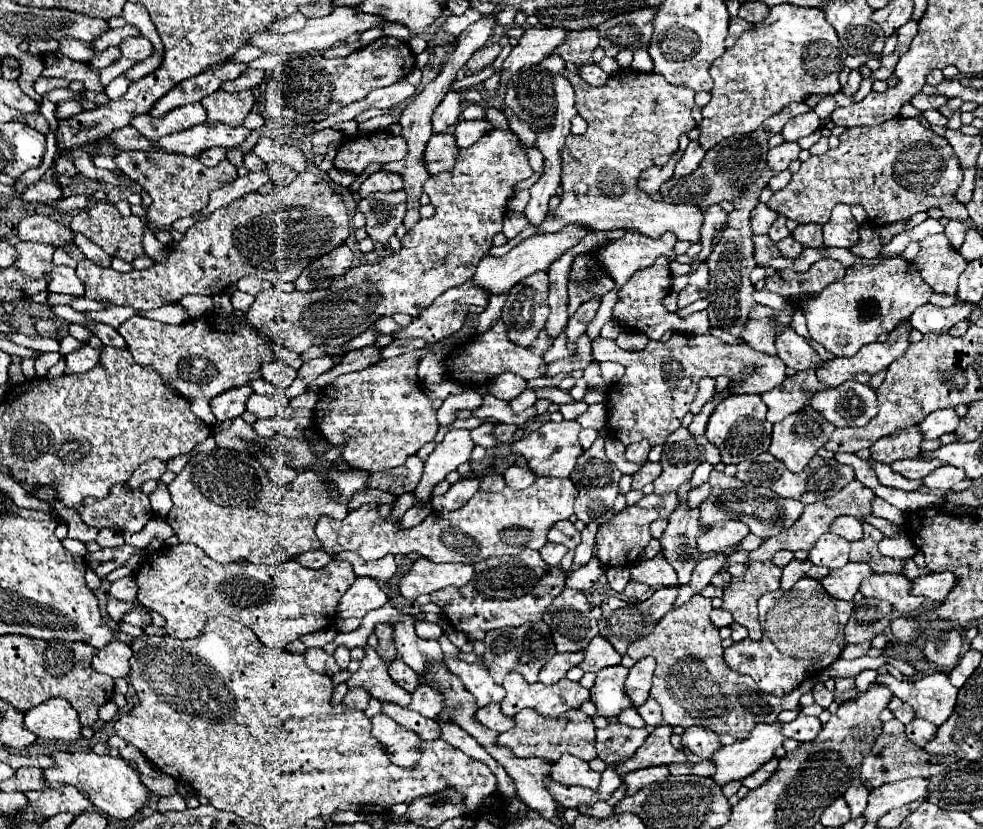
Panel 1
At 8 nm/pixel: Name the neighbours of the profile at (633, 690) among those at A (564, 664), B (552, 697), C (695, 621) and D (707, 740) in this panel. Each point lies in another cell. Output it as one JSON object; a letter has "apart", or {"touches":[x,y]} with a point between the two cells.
{"A":"apart","B":"apart","C":{"touches":[651,682]},"D":"apart"}

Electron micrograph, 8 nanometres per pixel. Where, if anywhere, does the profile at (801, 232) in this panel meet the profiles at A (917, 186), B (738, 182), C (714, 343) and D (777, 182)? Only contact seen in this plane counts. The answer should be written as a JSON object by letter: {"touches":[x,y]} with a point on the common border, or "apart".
{"A":{"touches":[811,222]},"B":"apart","C":"apart","D":"apart"}

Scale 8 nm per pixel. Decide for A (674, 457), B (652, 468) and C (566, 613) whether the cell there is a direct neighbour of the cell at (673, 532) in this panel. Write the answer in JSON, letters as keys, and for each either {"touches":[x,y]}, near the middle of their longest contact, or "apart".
{"A":{"touches":[682,483]},"B":"apart","C":"apart"}

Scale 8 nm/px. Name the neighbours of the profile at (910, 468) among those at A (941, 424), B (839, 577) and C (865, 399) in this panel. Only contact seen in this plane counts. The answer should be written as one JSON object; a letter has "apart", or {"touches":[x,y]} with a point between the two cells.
{"A":"apart","B":"apart","C":"apart"}

